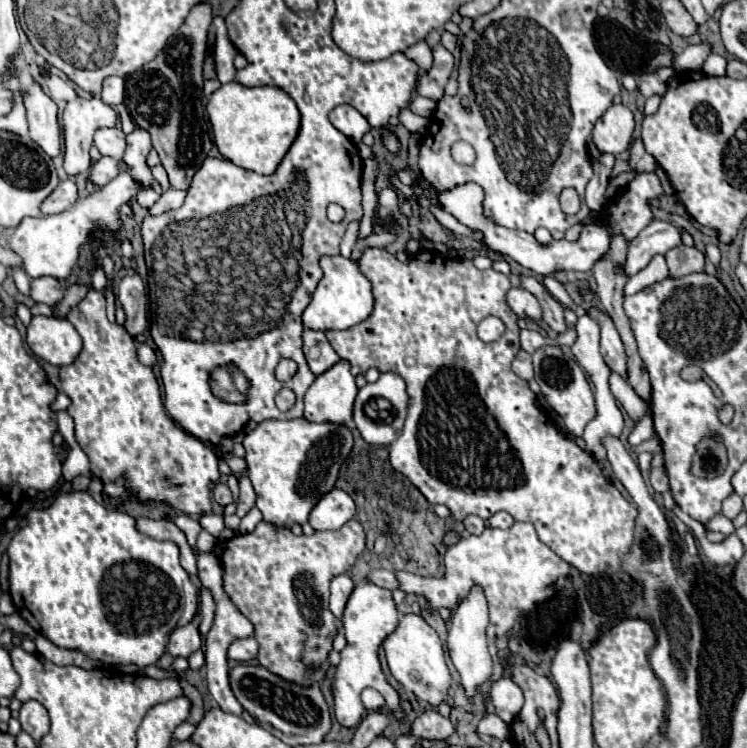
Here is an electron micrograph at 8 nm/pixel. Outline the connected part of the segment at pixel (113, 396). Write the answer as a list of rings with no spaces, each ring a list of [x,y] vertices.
[[[89,290],[77,308],[67,316],[83,338],[83,350],[69,366],[61,366],[59,380],[61,390],[71,398],[67,412],[75,420],[75,436],[83,452],[91,460],[91,470],[103,482],[111,482],[121,474],[127,474],[129,490],[139,492],[141,500],[165,502],[189,516],[201,516],[211,512],[211,486],[219,480],[217,454],[205,446],[199,438],[181,430],[165,412],[159,382],[149,366],[137,360],[137,346],[123,326],[111,324],[105,314],[105,296],[97,290]]]

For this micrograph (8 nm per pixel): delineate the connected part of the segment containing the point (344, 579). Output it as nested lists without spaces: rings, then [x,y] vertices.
[[[341,574],[337,578],[331,580],[331,612],[341,618],[343,616],[343,608],[345,608],[345,600],[349,598],[349,594],[353,592],[353,580],[347,574]]]

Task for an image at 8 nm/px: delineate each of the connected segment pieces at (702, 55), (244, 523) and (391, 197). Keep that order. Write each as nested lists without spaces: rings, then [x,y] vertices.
[[[701,42],[695,46],[687,46],[687,50],[683,54],[675,56],[675,70],[701,70],[703,62],[707,60],[707,56],[711,54],[711,44],[709,42]]]
[[[251,508],[247,512],[247,516],[241,520],[241,526],[239,526],[239,532],[251,532],[259,522],[261,522],[263,514],[259,512],[259,508]]]
[[[383,188],[379,194],[379,216],[385,218],[397,210],[397,194],[393,188]]]

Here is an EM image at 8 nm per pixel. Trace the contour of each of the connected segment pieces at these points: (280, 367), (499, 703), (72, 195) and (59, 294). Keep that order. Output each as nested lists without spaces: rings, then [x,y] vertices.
[[[281,359],[275,370],[276,378],[281,382],[285,382],[295,374],[297,371],[297,364],[289,359]]]
[[[499,678],[491,686],[491,702],[495,706],[495,714],[507,724],[519,714],[523,706],[523,692],[511,678]]]
[[[67,178],[65,182],[59,182],[59,186],[43,200],[41,212],[43,214],[61,214],[61,212],[69,210],[75,202],[77,202],[77,186],[73,180]]]
[[[51,276],[33,278],[31,280],[31,298],[35,302],[55,306],[63,298],[63,286],[57,278],[51,278]]]

